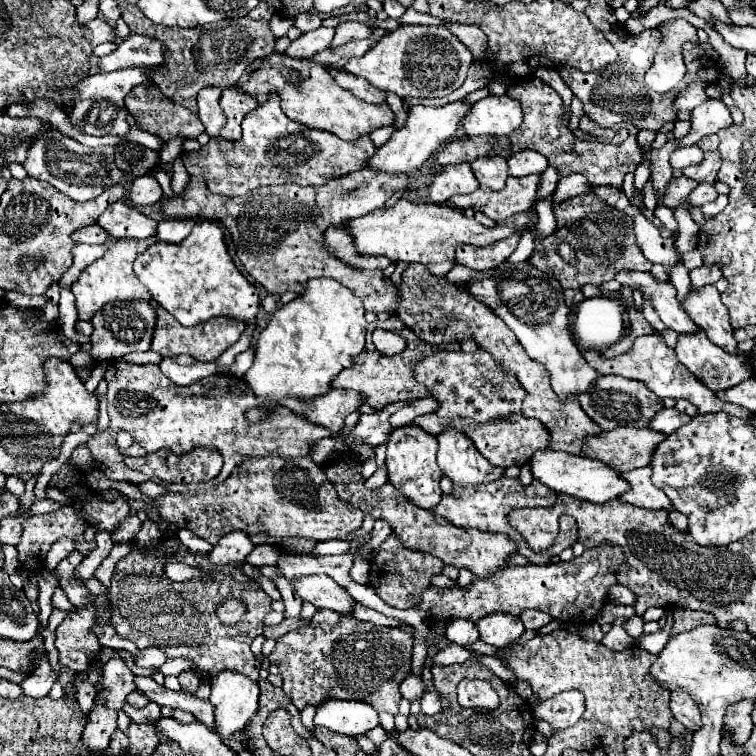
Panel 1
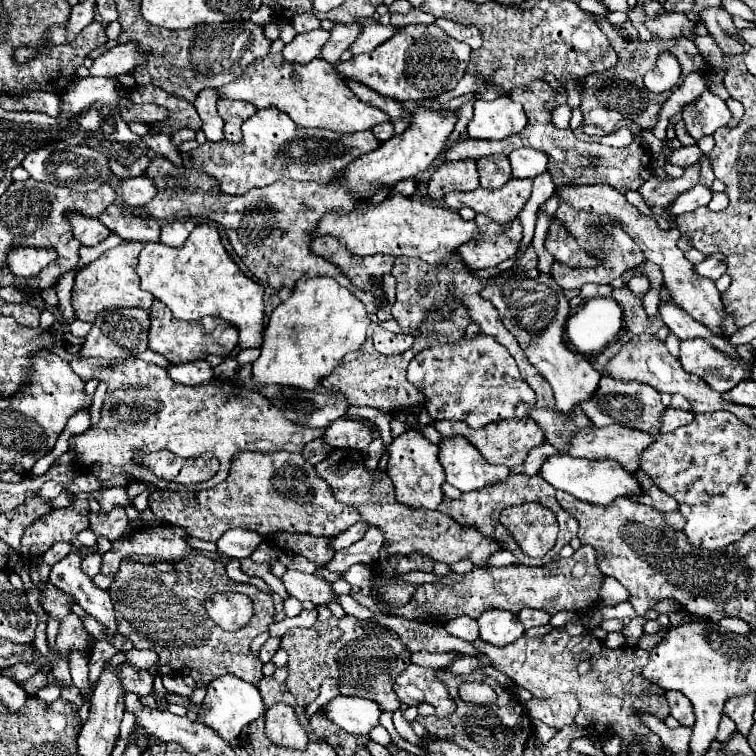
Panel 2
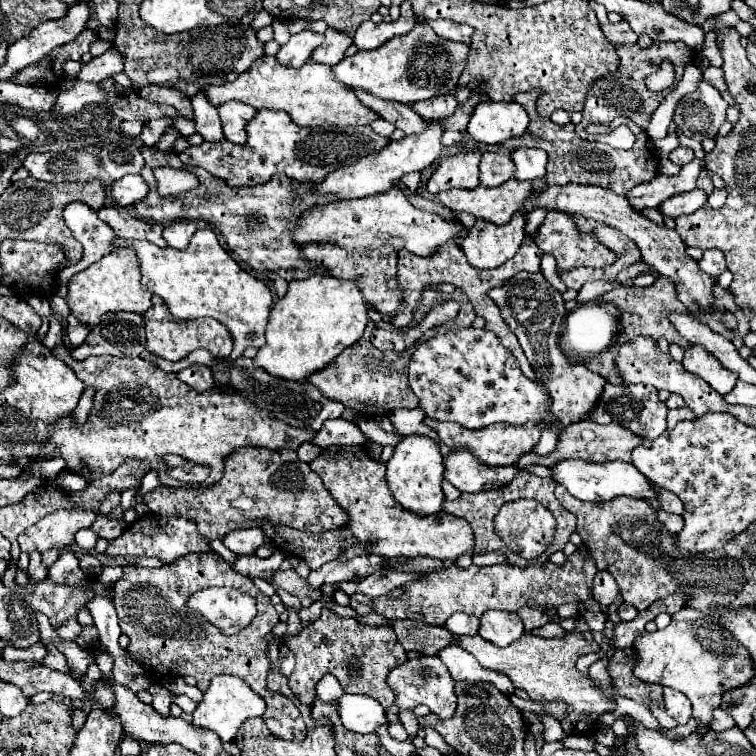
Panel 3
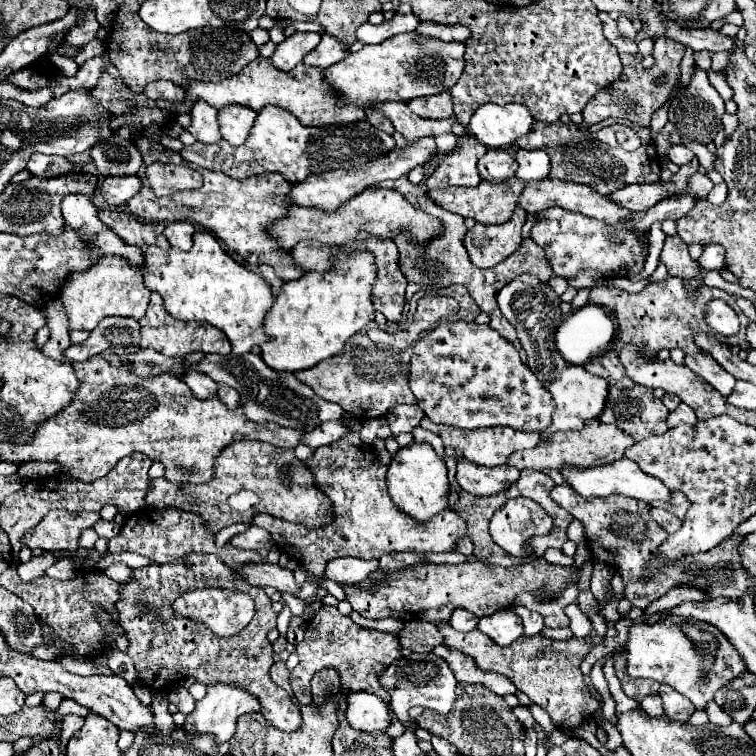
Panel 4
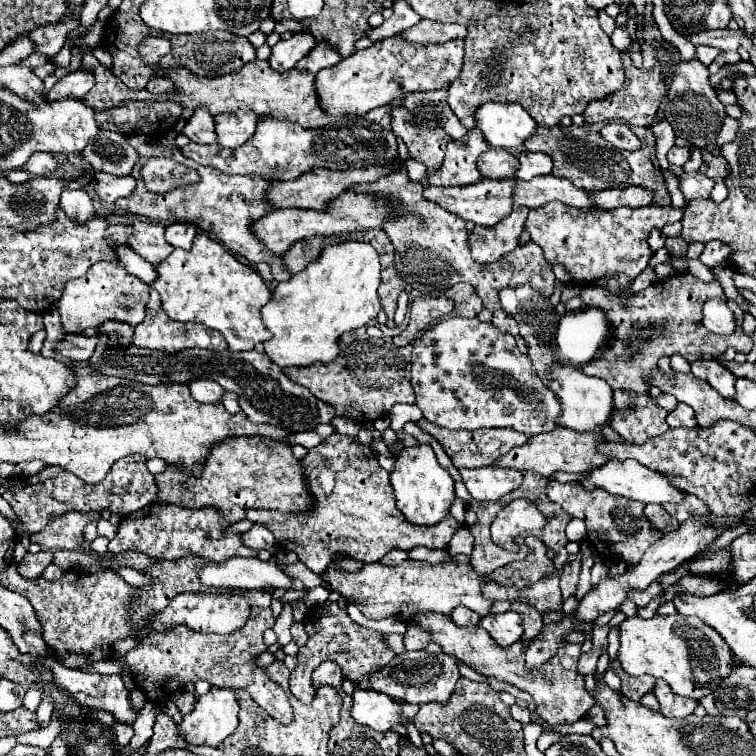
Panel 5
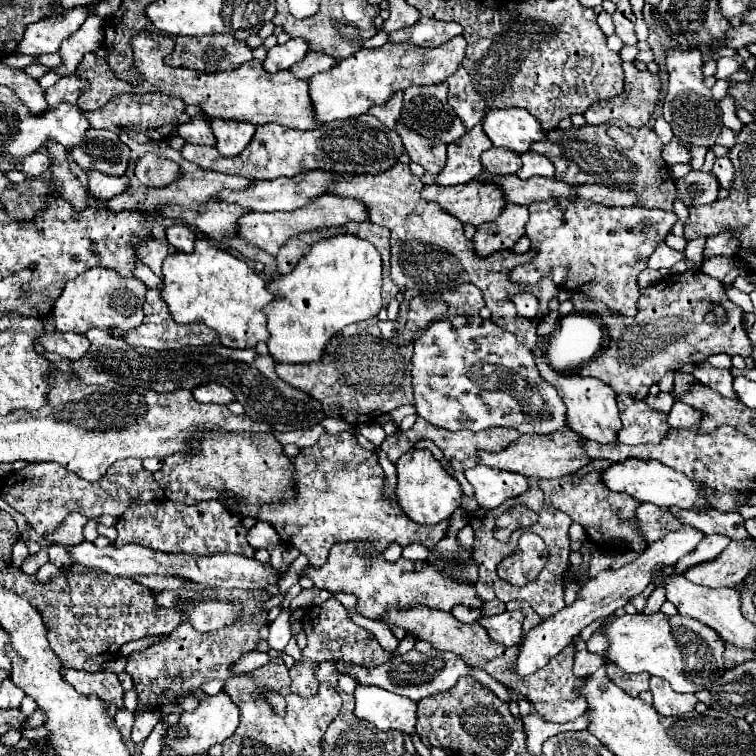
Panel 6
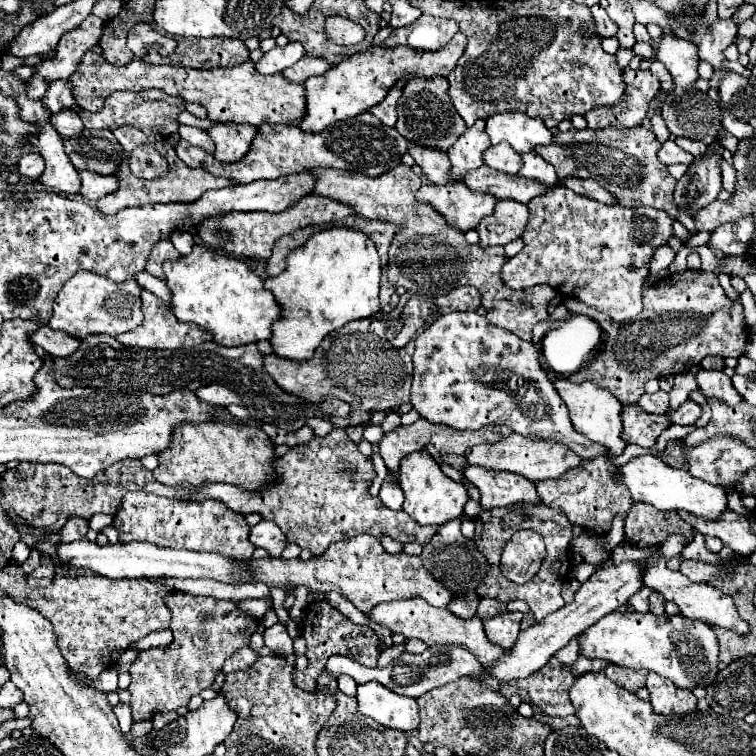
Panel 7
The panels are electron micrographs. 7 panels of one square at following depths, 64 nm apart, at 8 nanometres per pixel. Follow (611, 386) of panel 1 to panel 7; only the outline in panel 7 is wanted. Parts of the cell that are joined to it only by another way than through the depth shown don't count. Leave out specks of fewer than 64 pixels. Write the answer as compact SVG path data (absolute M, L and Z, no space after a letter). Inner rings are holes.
M636 404L624 406L622 412L624 412L624 416L622 416L624 440L628 440L628 444L652 448L656 444L656 438L660 436L660 432L670 426L666 416L648 414L642 408L638 408Z

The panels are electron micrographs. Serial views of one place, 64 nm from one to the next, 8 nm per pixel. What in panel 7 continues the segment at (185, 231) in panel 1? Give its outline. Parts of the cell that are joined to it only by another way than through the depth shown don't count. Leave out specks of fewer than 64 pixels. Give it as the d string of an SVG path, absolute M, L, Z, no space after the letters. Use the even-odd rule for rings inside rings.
M172 232L170 236L170 242L174 244L174 248L186 256L192 252L192 246L194 246L194 236L190 232Z

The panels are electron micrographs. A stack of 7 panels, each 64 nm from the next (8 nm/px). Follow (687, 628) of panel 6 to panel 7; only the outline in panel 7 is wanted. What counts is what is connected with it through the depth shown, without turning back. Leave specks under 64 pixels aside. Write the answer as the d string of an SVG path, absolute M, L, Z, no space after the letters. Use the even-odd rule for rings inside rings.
M612 612L600 618L578 636L580 654L604 658L612 664L652 670L670 678L678 688L706 686L718 674L718 640L716 634L700 620L682 616L654 616L652 612Z

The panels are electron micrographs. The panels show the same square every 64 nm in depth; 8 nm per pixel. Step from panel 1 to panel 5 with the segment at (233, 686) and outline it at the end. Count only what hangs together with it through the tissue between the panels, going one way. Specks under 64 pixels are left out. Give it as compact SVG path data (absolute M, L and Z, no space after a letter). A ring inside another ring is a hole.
M214 688L196 700L194 710L182 718L178 734L188 746L218 746L236 730L238 710L230 688Z

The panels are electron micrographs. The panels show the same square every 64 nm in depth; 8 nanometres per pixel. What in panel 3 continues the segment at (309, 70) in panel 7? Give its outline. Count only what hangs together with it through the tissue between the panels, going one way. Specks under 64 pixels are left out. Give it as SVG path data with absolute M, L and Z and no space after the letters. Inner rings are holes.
M328 28L324 32L324 42L322 46L318 46L310 60L312 62L320 62L320 64L326 64L326 66L334 66L338 64L342 58L344 58L344 52L346 48L352 44L352 38L350 36L344 36L342 32L336 32L332 28Z

